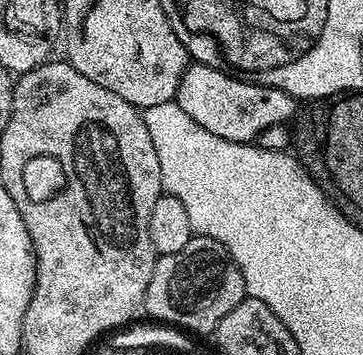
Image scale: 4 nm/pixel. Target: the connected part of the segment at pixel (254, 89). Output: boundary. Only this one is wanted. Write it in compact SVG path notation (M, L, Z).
M204 63L188 66L174 102L185 109L185 113L189 113L189 117L193 117L201 129L213 133L213 137L234 143L258 140L259 135L269 129L269 125L290 124L297 115L297 101L289 93L269 85L253 83L250 78L217 67L207 67Z

